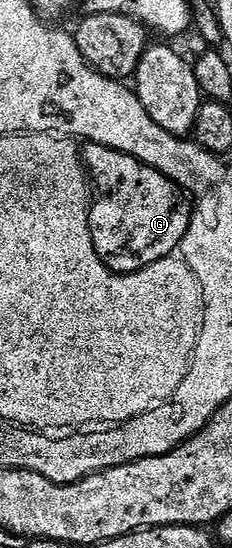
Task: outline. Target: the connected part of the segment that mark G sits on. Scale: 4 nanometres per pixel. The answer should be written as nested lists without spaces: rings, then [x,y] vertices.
[[[86,143],[81,150],[84,169],[92,192],[90,235],[99,258],[115,274],[132,274],[169,255],[183,242],[192,222],[194,205],[175,182],[152,166],[105,145]]]

